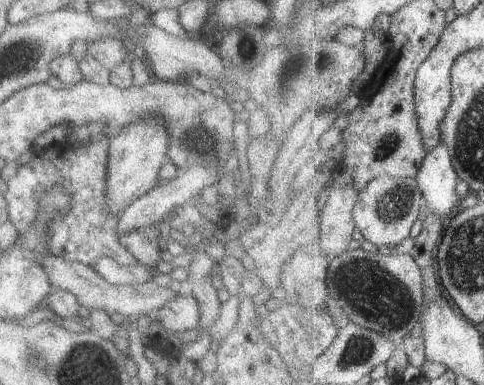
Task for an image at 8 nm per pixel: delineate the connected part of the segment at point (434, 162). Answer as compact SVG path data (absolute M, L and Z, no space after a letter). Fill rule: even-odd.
M442 143L424 158L417 182L426 201L425 209L432 214L452 219L459 209L460 195L456 193L459 175L454 167L451 153Z

